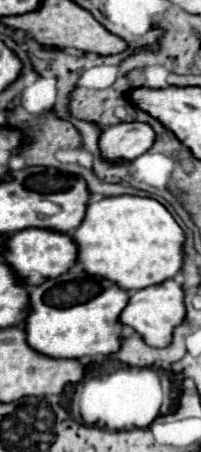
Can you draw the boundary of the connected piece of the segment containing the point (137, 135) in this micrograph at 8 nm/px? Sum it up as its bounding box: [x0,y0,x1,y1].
[99,121,155,161]

